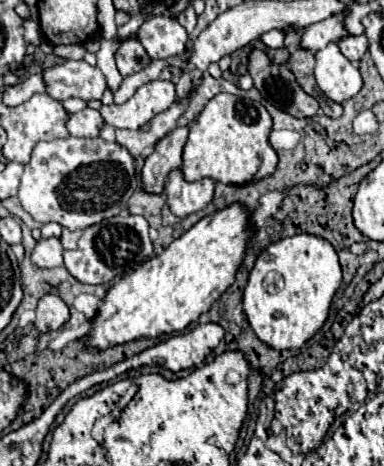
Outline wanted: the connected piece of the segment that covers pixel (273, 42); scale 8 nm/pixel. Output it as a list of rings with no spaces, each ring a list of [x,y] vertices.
[[[277,29],[263,33],[259,39],[261,39],[261,43],[265,43],[265,45],[271,47],[271,49],[279,49],[279,47],[283,47],[283,33],[279,33]]]

